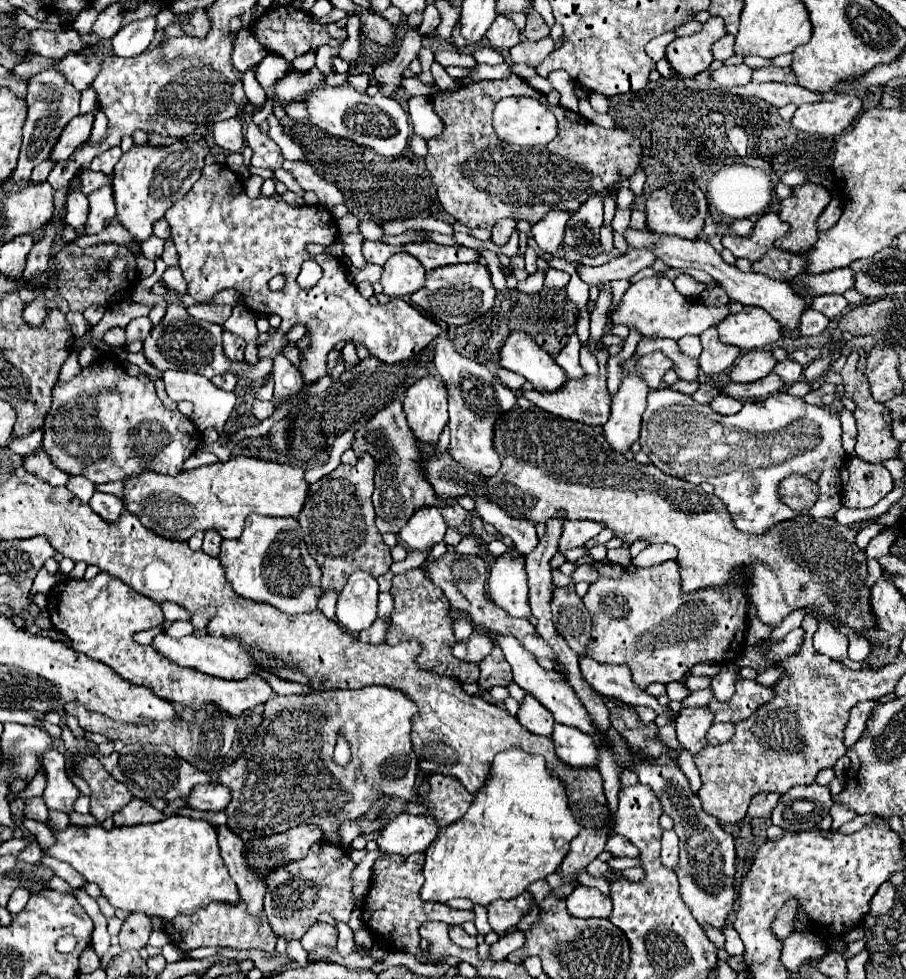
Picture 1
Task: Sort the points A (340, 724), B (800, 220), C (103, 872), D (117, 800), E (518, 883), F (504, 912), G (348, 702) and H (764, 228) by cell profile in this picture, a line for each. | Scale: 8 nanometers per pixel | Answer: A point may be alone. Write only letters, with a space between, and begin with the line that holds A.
A G
B
C
D
E
F
H

